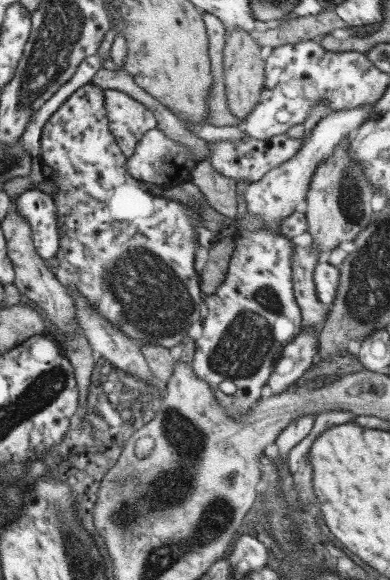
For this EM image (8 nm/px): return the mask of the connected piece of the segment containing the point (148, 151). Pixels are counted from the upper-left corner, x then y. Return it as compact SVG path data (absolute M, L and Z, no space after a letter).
M149 130L143 134L141 142L135 148L135 154L127 160L127 172L139 180L141 184L155 184L157 188L173 188L179 186L181 182L189 180L189 172L193 170L195 162L189 162L189 156L183 146L177 142L167 140L167 136L161 130Z

